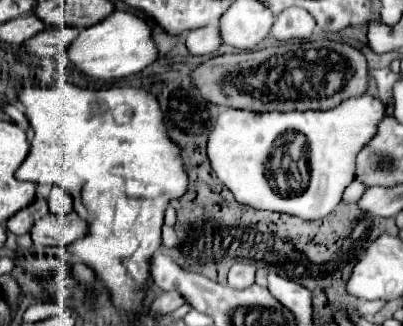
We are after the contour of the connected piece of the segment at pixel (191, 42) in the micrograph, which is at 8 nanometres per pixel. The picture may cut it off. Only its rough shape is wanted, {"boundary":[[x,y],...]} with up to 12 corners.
{"boundary":[[219,25],[189,31],[191,55],[213,55],[221,47]]}

